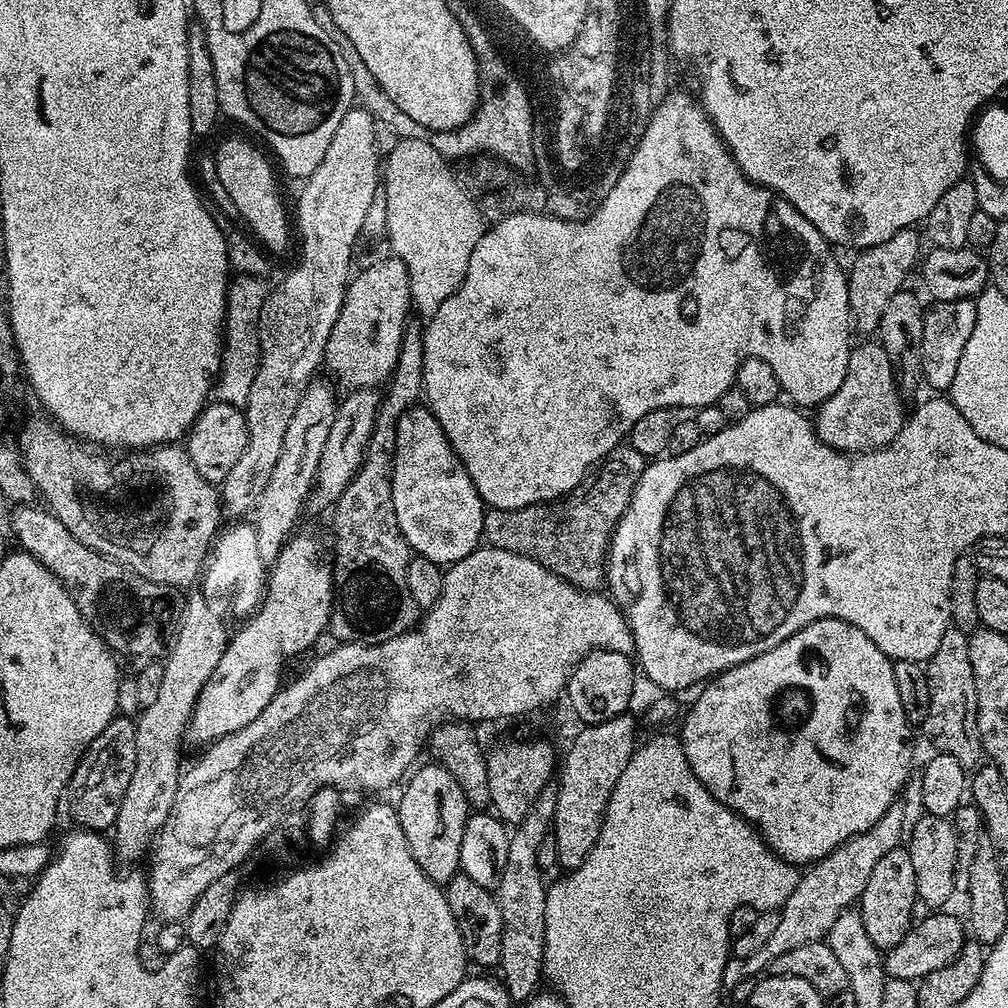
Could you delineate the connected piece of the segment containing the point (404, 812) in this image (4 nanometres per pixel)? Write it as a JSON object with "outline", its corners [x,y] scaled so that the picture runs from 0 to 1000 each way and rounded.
{"outline":[[[436,756],[424,757],[418,757],[404,771],[405,779],[403,774],[395,805],[399,827],[403,827],[403,839],[407,839],[411,855],[415,855],[423,871],[427,871],[432,877],[442,879],[456,865],[458,827],[466,809],[466,799],[458,780],[454,780],[446,764],[439,762]]]}

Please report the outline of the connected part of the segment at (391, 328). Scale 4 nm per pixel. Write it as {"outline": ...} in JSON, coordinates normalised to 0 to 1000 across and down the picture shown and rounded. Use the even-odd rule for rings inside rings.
{"outline":[[[382,254],[382,258],[371,259],[362,270],[354,269],[346,277],[335,319],[331,319],[321,345],[321,361],[329,368],[328,376],[333,376],[341,387],[380,382],[395,359],[401,326],[407,321],[405,309],[411,306],[407,272],[393,254]]]}

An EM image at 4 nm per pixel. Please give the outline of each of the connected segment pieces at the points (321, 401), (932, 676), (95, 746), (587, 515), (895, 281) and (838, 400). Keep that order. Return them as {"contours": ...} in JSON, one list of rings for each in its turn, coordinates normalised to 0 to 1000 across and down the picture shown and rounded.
{"contours":[[[[311,375],[304,383],[296,399],[296,407],[292,407],[292,415],[288,415],[288,424],[284,426],[284,438],[280,438],[276,462],[272,462],[272,470],[268,470],[268,478],[256,494],[248,512],[248,519],[258,532],[259,554],[263,558],[273,557],[284,539],[284,533],[295,527],[294,515],[297,514],[302,500],[304,504],[304,497],[311,491],[315,458],[319,455],[320,444],[323,443],[323,431],[327,431],[327,423],[331,423],[335,393],[325,386],[324,376],[317,376]]],[[[941,621],[931,637],[931,645],[919,657],[923,704],[915,726],[921,729],[930,747],[950,755],[958,764],[973,757],[974,743],[970,724],[970,685],[966,681],[966,665],[962,665],[961,628]]],[[[116,709],[89,736],[82,750],[75,757],[71,771],[65,779],[65,802],[71,805],[72,818],[88,825],[100,827],[114,822],[117,804],[121,800],[121,792],[125,792],[125,780],[129,780],[129,772],[133,768],[135,755],[135,714],[126,709]]],[[[616,439],[615,443],[604,448],[591,461],[586,470],[575,477],[568,488],[555,496],[510,506],[484,504],[480,509],[479,535],[489,544],[521,552],[542,562],[573,584],[594,584],[594,579],[597,579],[601,571],[607,531],[625,502],[640,463],[641,453],[633,450],[626,439]]],[[[906,225],[896,226],[879,240],[856,246],[848,253],[850,256],[840,271],[842,316],[848,328],[868,330],[872,326],[879,305],[886,298],[887,292],[896,287],[896,280],[908,262],[910,265],[915,252],[915,236],[914,233],[912,236],[909,229]]],[[[872,339],[853,341],[850,345],[848,342],[841,350],[841,366],[835,383],[831,383],[820,399],[809,406],[810,431],[814,435],[823,435],[826,444],[842,450],[877,444],[892,431],[899,416],[899,405],[897,409],[893,396],[895,390],[877,344]]]]}

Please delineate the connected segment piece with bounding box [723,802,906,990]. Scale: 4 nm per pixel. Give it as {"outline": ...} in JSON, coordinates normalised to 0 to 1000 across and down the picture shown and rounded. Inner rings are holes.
{"outline":[[[884,798],[879,808],[875,808],[875,812],[871,812],[871,815],[863,819],[863,823],[843,831],[819,851],[810,854],[795,868],[784,891],[780,891],[780,895],[773,902],[774,914],[768,927],[764,927],[760,938],[756,938],[756,942],[748,942],[748,946],[741,950],[723,949],[717,960],[719,981],[724,982],[734,974],[753,969],[762,961],[764,954],[780,946],[780,942],[788,942],[788,938],[800,938],[804,935],[814,935],[820,930],[823,919],[827,919],[827,911],[831,911],[831,907],[835,907],[838,901],[852,894],[855,883],[859,883],[859,875],[863,875],[867,858],[877,848],[883,847],[883,843],[894,840],[899,829],[895,798]]]}

